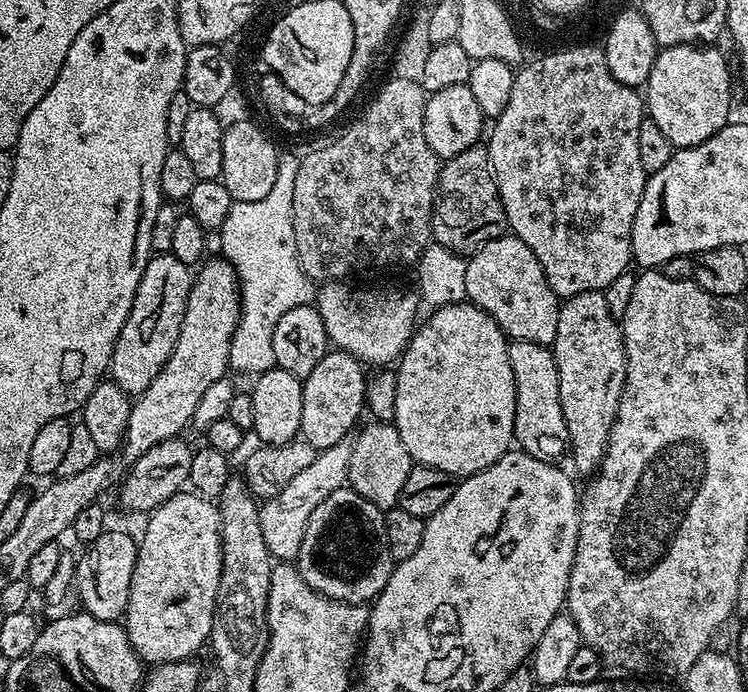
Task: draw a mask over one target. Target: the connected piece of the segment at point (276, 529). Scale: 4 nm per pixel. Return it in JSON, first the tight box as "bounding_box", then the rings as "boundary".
{"bounding_box":[260,440,352,561],"boundary":[[[348,440],[338,442],[329,448],[319,449],[314,462],[310,462],[310,466],[306,466],[306,470],[302,470],[302,474],[297,474],[291,482],[286,482],[286,486],[282,486],[282,490],[277,496],[263,501],[260,509],[262,538],[266,538],[266,546],[277,561],[295,561],[302,546],[306,522],[310,522],[310,514],[314,514],[317,506],[331,492],[347,485],[351,453],[352,445]]]}

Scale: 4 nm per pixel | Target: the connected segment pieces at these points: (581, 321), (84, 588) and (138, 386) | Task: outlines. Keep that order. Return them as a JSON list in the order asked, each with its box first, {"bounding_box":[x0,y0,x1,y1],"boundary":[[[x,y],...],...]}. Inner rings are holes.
[{"bounding_box":[550,291,626,478],"boundary":[[[603,291],[574,294],[561,303],[558,314],[558,334],[550,347],[552,357],[558,366],[560,401],[562,402],[562,414],[566,418],[572,464],[584,475],[584,478],[588,478],[599,468],[606,454],[610,430],[618,414],[618,402],[622,398],[626,378],[624,330],[617,316],[610,314],[610,306],[606,306]]]},{"bounding_box":[74,530,138,621],"boundary":[[[105,530],[93,544],[87,545],[83,549],[84,557],[80,556],[76,567],[76,577],[74,583],[75,595],[80,595],[83,611],[89,612],[94,618],[99,620],[119,621],[124,612],[128,609],[128,599],[130,598],[130,578],[134,578],[134,562],[136,561],[136,549],[138,547],[137,537],[131,536],[128,532],[112,532]]]},{"bounding_box":[110,254,193,392],"boundary":[[[156,254],[149,259],[142,282],[138,282],[130,314],[112,351],[110,376],[118,386],[122,386],[124,392],[144,392],[150,382],[158,378],[162,366],[166,366],[182,330],[182,318],[186,314],[186,302],[190,298],[193,279],[193,269],[170,254]]]}]

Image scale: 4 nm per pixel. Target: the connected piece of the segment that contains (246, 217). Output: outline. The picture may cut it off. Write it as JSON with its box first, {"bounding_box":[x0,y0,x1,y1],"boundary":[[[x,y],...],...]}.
{"bounding_box":[218,155,314,374],"boundary":[[[281,155],[278,178],[266,198],[258,202],[235,202],[226,222],[218,230],[223,259],[236,267],[240,281],[240,321],[232,335],[229,369],[259,374],[276,367],[274,362],[274,326],[286,310],[294,306],[312,304],[314,284],[300,268],[294,238],[294,174],[298,174],[300,160]]]}

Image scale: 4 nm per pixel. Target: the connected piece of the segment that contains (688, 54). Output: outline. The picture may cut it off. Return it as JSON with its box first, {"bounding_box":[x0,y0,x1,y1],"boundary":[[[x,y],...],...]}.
{"bounding_box":[646,44,732,149],"boundary":[[[679,44],[660,48],[656,53],[654,70],[650,70],[650,78],[646,85],[646,112],[650,119],[658,122],[662,134],[670,138],[673,149],[698,146],[729,123],[728,111],[732,108],[732,76],[728,73],[728,64],[718,49],[716,46]]]}

